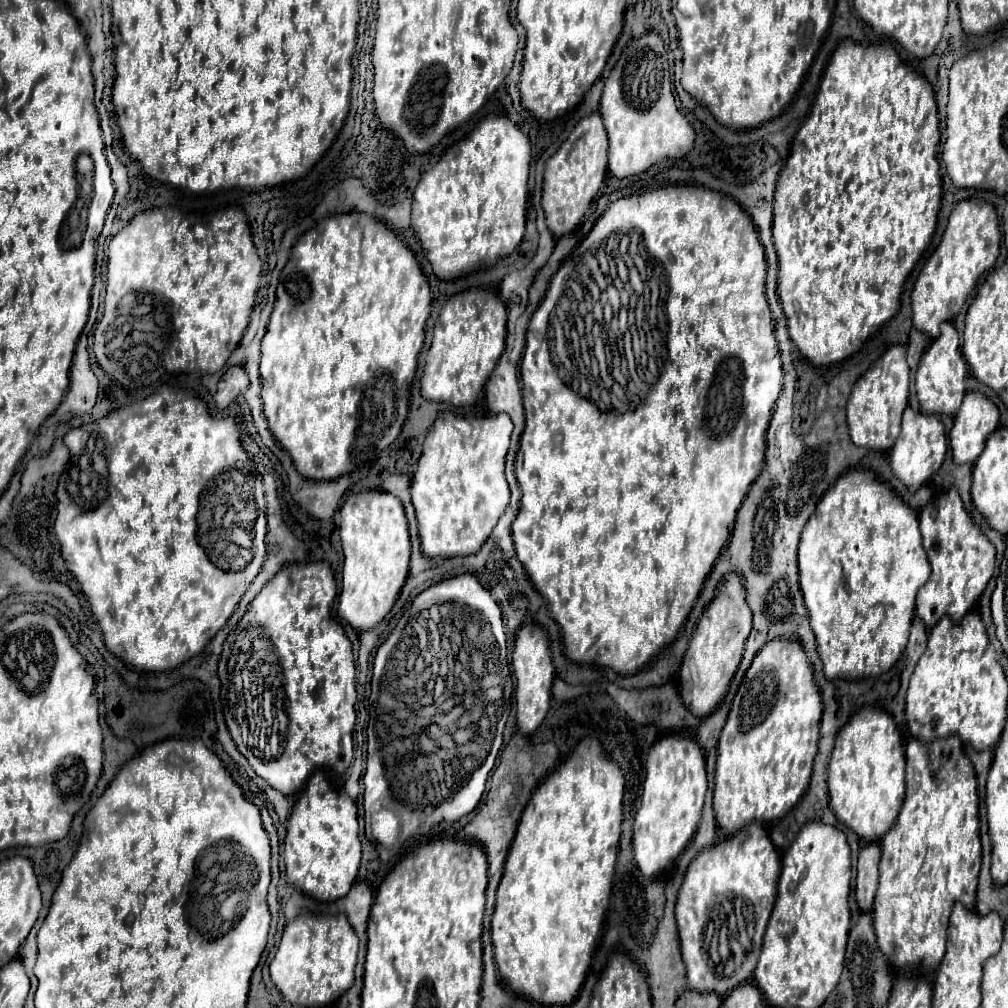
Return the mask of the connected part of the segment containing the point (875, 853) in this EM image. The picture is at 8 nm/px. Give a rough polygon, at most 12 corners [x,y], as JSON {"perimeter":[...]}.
{"perimeter":[[879,844],[859,852],[855,900],[871,912],[879,882]]}

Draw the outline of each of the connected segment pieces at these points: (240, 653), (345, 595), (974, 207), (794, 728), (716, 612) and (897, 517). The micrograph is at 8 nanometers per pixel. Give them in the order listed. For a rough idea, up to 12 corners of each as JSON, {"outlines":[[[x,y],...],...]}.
{"outlines":[[[327,562],[287,564],[223,644],[231,738],[285,796],[353,760]],[[401,502],[341,506],[339,616],[377,628],[409,574]],[[957,204],[911,294],[937,338],[999,256],[991,204]],[[801,644],[755,656],[717,746],[733,836],[783,818],[823,702]],[[727,574],[681,666],[679,694],[705,718],[725,698],[751,632]],[[845,472],[803,528],[827,680],[907,646],[931,568],[917,514]]]}

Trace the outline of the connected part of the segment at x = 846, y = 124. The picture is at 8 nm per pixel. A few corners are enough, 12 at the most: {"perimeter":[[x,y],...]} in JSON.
{"perimeter":[[843,40],[775,190],[815,366],[901,306],[941,202],[931,84]]}

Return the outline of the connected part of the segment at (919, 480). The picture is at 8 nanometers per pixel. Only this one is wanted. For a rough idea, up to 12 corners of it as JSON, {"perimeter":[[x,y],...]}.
{"perimeter":[[905,408],[889,466],[911,494],[947,452],[939,418]]}

